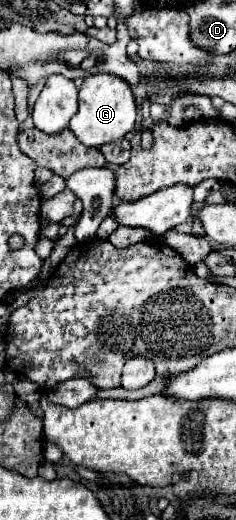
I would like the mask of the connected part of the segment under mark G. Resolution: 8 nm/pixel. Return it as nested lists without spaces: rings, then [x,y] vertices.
[[[97,73],[85,77],[79,89],[79,111],[71,117],[69,129],[83,145],[101,147],[105,143],[113,143],[125,137],[133,129],[135,115],[137,109],[135,109],[135,97],[131,93],[131,87],[127,87],[123,79],[117,79],[107,73]]]

